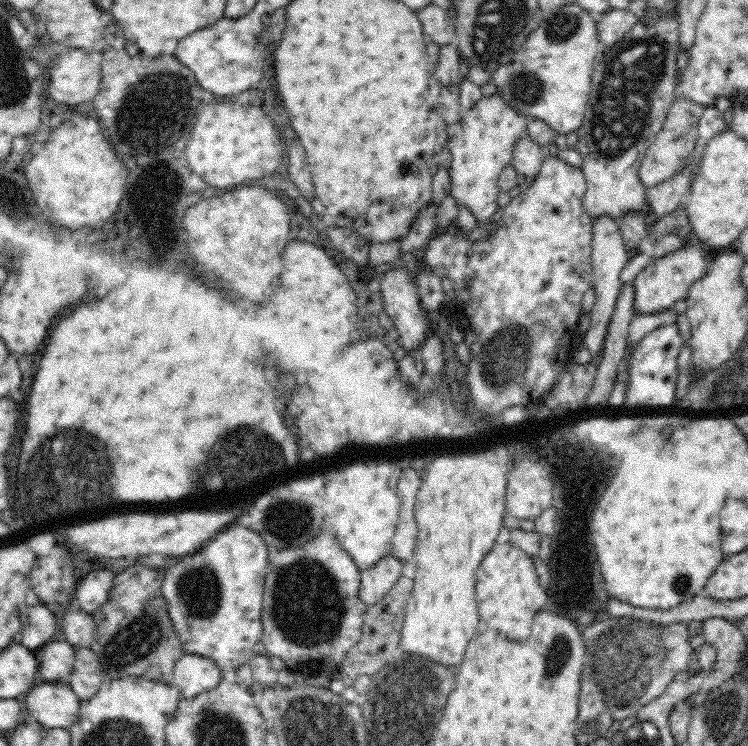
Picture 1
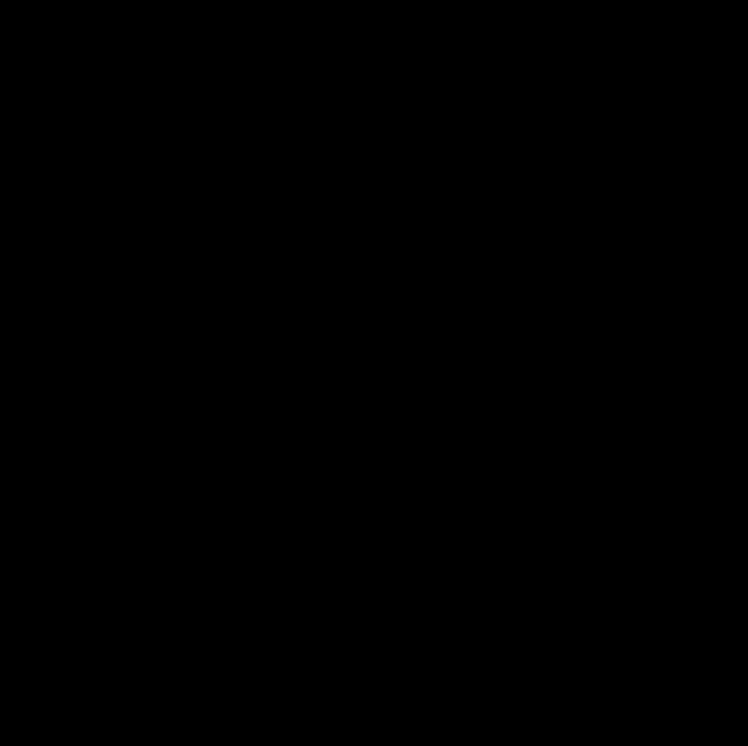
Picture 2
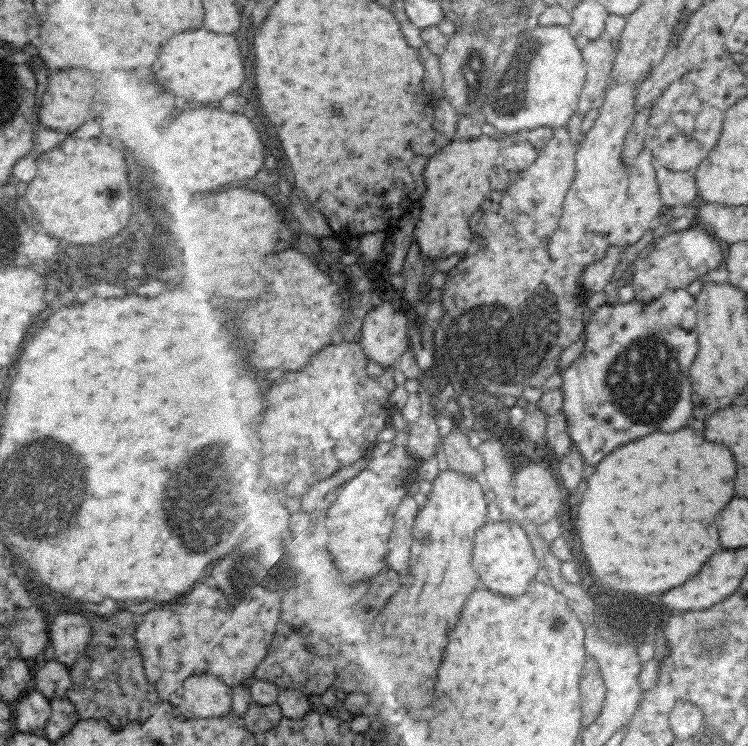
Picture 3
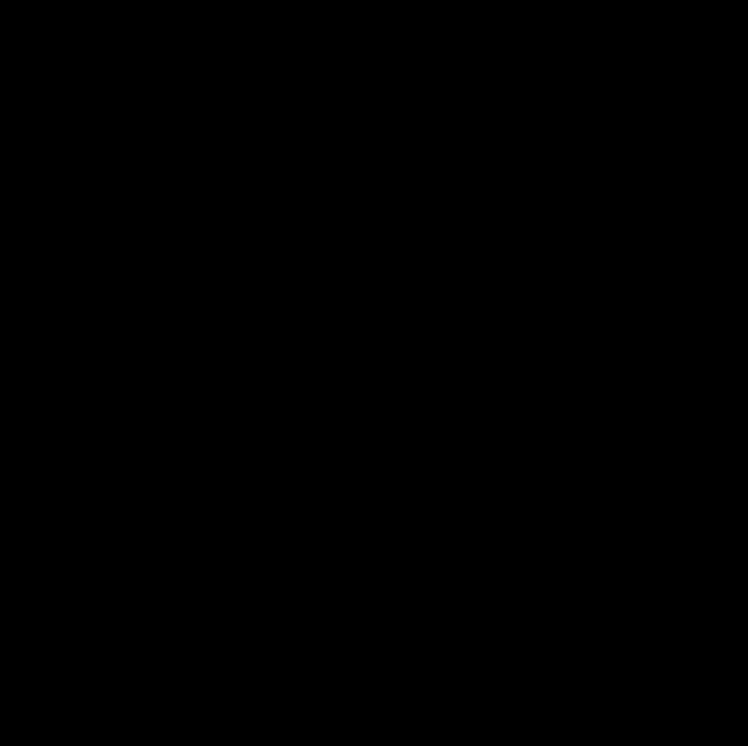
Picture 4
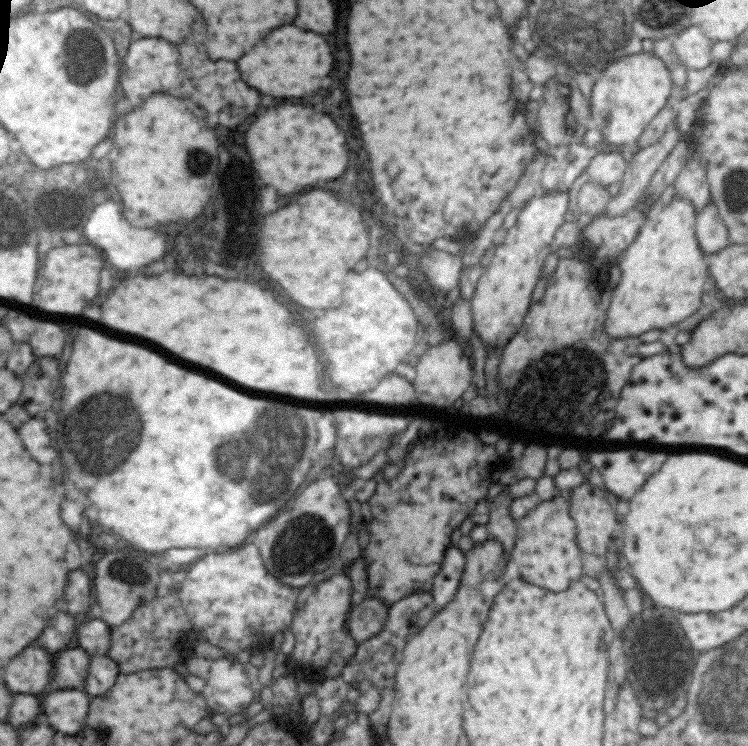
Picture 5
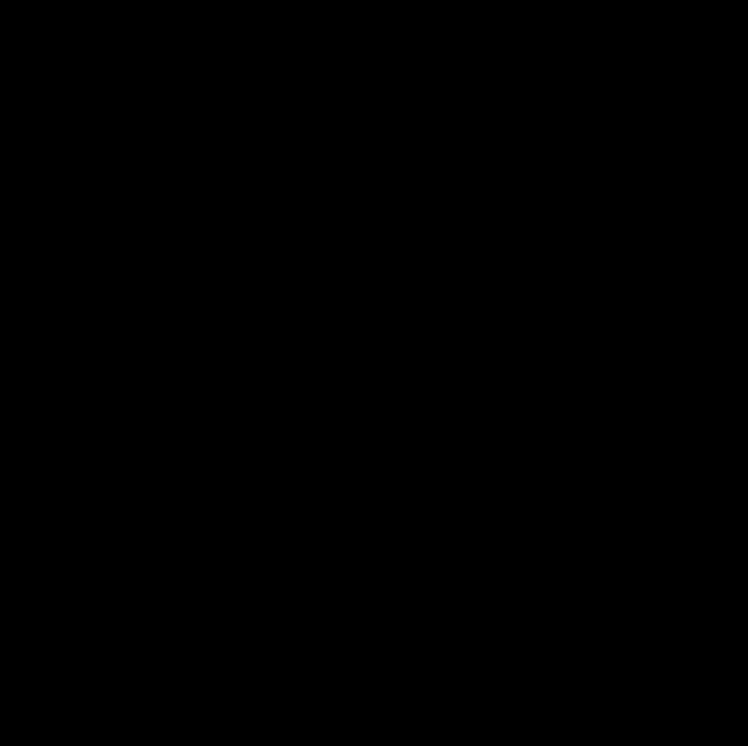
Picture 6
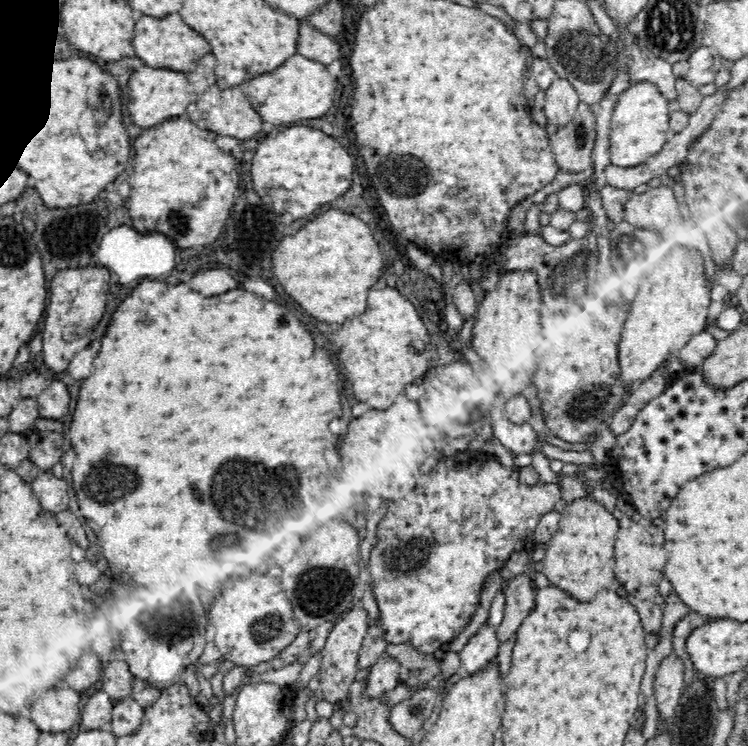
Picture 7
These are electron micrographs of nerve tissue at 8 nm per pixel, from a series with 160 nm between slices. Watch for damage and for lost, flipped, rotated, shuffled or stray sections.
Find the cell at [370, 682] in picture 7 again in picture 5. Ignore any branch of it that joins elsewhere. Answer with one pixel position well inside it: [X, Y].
[368, 619]

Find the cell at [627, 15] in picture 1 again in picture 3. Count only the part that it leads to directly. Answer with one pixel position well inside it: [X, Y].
[598, 56]

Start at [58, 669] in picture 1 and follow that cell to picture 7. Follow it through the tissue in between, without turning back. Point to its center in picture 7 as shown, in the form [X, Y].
[98, 711]

